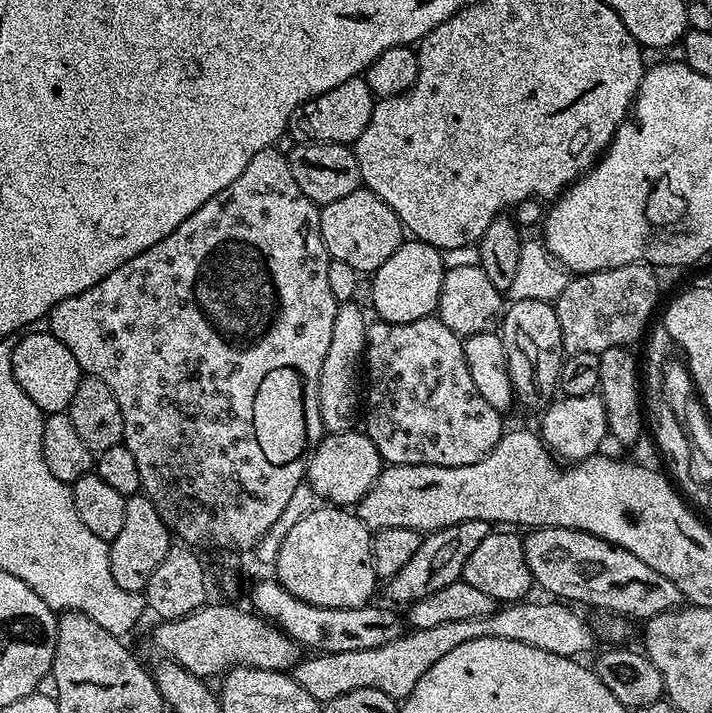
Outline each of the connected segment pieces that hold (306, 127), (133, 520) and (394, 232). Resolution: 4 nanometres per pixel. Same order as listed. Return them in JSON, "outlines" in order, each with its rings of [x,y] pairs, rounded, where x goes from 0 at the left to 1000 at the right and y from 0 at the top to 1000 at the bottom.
{"outlines":[[[[510,105],[499,107],[480,115],[480,121],[469,121],[469,126],[458,126],[458,132],[447,132],[419,147],[413,160],[407,160],[404,187],[417,202],[499,203],[508,182],[514,182],[514,171],[520,171],[524,144],[522,128]]],[[[201,693],[178,697],[177,728],[171,731],[171,743],[166,755],[156,757],[152,764],[154,805],[160,805],[160,816],[166,816],[166,822],[178,830],[201,832],[202,823],[211,816],[211,805],[222,799],[228,783],[233,783],[243,763],[243,753],[228,732],[219,705]]],[[[510,261],[497,266],[497,272],[486,272],[486,278],[475,278],[475,283],[449,292],[449,327],[462,360],[486,367],[486,373],[507,384],[531,380],[537,367],[570,335],[570,321],[559,300],[553,300],[531,272]]]]}

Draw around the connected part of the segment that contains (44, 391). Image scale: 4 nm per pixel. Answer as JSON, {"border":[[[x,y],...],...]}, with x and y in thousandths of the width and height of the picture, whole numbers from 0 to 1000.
{"border":[[[51,463],[35,464],[18,481],[20,530],[25,541],[37,547],[37,558],[42,558],[42,564],[48,564],[48,569],[53,569],[58,578],[72,581],[91,576],[104,558],[104,547],[110,547],[110,536],[115,526],[110,508],[104,496],[98,496],[98,491],[87,485],[87,480],[81,480],[81,474],[73,470],[72,464],[45,464]]]}

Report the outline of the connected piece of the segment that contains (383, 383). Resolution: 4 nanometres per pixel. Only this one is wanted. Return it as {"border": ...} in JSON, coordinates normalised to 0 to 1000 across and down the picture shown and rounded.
{"border":[[[611,442],[587,446],[587,452],[570,452],[569,454],[518,453],[517,467],[513,471],[510,509],[514,512],[514,571],[508,578],[508,600],[515,606],[520,620],[525,620],[535,647],[541,652],[603,651],[604,654],[632,654],[633,656],[660,654],[666,648],[683,642],[683,637],[688,637],[702,619],[705,610],[704,579],[697,578],[694,569],[688,569],[688,564],[683,564],[683,558],[677,558],[677,553],[671,553],[671,546],[666,543],[666,534],[660,530],[660,513],[654,513],[650,475],[642,471],[638,463],[628,460]]]}

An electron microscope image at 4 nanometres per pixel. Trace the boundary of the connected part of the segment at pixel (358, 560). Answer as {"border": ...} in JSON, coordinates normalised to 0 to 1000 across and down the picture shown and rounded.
{"border":[[[478,710],[440,711],[396,759],[385,792],[386,812],[413,839],[441,850],[513,851],[531,818],[522,787],[522,753],[524,748],[500,725],[499,717]]]}

